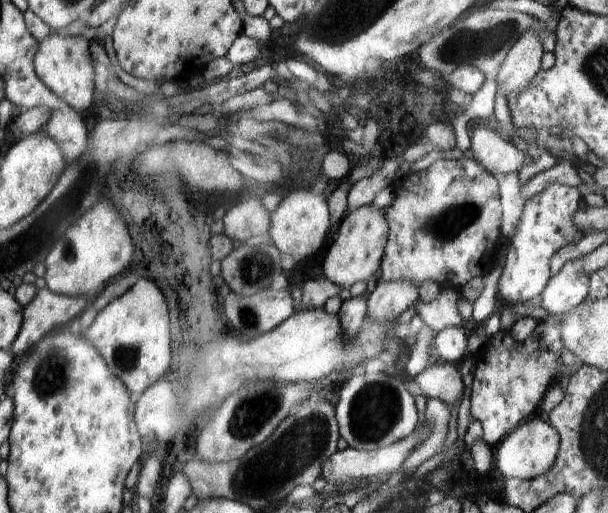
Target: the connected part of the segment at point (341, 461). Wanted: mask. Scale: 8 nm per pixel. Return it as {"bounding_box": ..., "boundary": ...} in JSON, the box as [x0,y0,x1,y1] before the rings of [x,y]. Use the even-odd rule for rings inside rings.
{"bounding_box":[320,420,430,484],"boundary":[[[425,420],[414,428],[414,432],[410,432],[410,436],[403,440],[398,440],[390,446],[381,447],[372,451],[358,451],[352,448],[346,448],[346,450],[338,450],[335,454],[332,454],[331,458],[328,458],[324,462],[323,473],[320,478],[326,480],[329,484],[342,484],[342,482],[348,482],[348,480],[356,480],[356,478],[370,478],[378,477],[385,473],[396,473],[399,471],[402,462],[408,458],[408,454],[418,448],[418,444],[422,444],[426,438],[428,438],[430,432],[430,424]]]}

